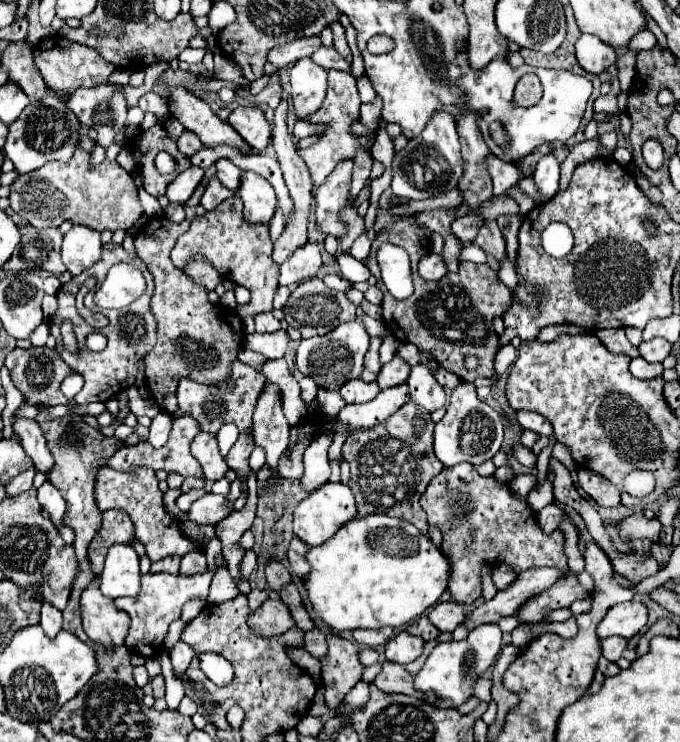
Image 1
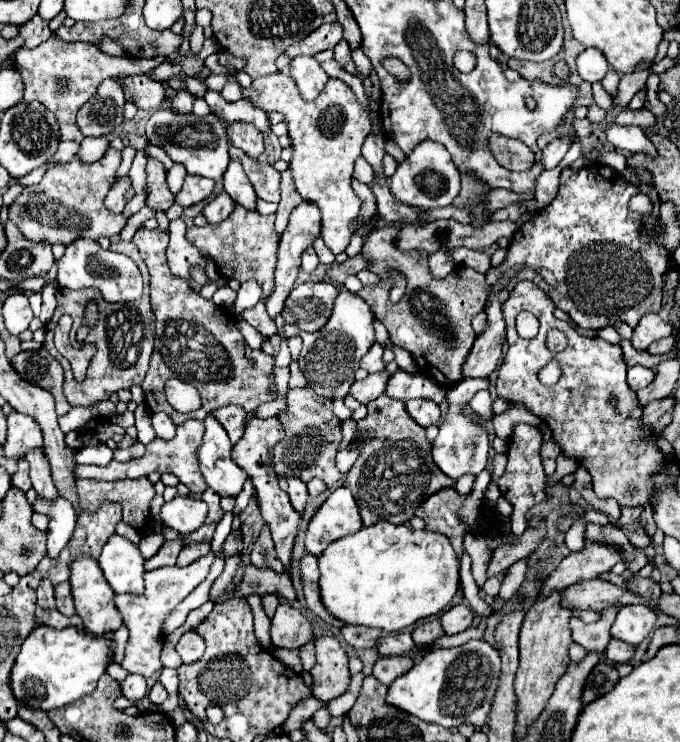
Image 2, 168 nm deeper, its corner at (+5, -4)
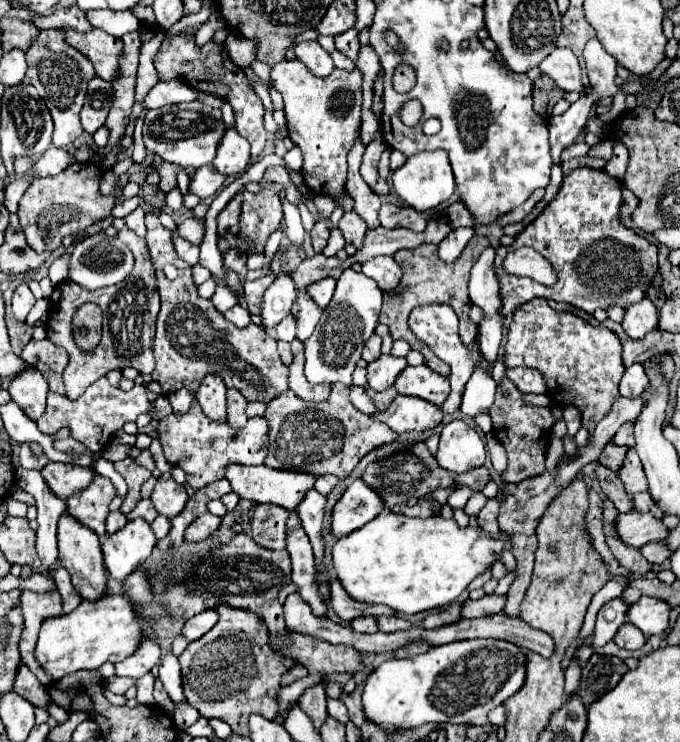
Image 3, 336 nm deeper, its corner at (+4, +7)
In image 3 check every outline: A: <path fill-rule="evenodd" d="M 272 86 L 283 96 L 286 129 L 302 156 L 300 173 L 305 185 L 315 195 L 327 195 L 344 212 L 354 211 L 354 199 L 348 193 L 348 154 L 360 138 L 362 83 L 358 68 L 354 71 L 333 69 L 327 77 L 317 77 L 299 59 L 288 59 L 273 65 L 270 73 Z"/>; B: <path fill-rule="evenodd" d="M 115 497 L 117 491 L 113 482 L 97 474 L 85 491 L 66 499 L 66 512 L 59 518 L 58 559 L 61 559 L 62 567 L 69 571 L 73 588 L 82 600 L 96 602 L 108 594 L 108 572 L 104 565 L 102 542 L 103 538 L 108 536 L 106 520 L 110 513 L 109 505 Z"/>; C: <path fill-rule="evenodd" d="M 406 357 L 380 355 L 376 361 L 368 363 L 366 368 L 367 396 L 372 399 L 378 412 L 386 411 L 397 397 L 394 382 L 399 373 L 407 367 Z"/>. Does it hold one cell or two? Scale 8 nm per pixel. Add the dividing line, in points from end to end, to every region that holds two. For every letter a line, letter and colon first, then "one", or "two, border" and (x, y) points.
A: one
B: two, border (65, 512), (79, 523), (87, 526), (102, 539)
C: two, border (393, 386), (388, 386), (380, 391), (367, 387)

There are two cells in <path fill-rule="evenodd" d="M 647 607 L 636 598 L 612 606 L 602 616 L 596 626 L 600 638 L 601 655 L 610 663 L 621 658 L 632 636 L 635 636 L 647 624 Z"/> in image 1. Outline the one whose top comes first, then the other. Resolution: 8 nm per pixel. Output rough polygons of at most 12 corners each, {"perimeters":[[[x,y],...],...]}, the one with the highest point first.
{"perimeters":[[[639,597],[612,606],[597,637],[629,641],[647,624]],[[614,636],[600,639],[601,655],[610,663],[621,658],[628,642]]]}

